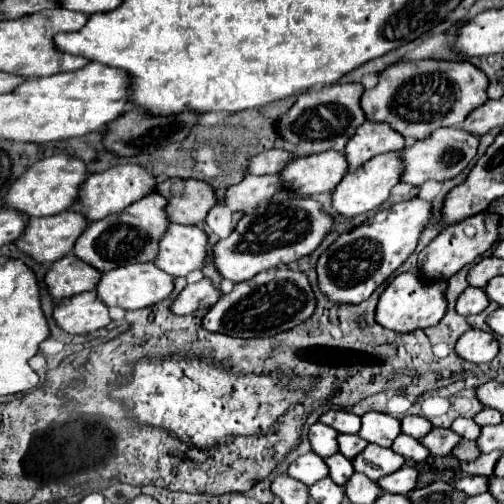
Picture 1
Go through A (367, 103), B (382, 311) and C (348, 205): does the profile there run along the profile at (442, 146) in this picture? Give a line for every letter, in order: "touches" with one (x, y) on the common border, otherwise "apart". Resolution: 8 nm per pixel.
A: touches (434, 131)
B: apart
C: touches (400, 166)

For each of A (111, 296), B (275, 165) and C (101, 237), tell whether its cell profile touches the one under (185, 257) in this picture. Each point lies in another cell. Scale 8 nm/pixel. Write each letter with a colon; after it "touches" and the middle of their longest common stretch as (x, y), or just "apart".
A: touches (162, 270)
B: apart
C: touches (159, 240)

